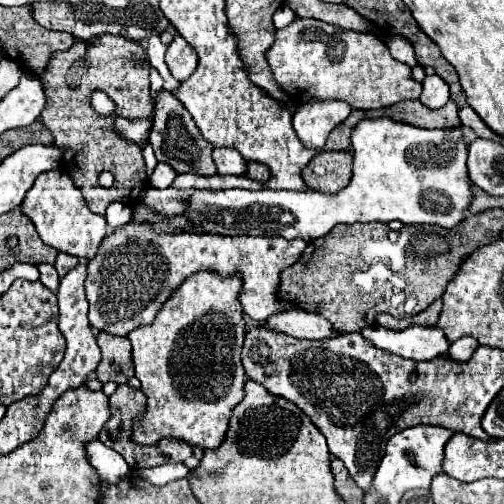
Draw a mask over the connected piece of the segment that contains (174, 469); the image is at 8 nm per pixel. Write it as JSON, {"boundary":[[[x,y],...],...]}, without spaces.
{"boundary":[[[167,463],[167,465],[159,465],[159,467],[151,467],[145,471],[137,471],[137,475],[141,479],[147,479],[153,485],[165,485],[173,479],[181,479],[189,475],[189,469],[183,463]]]}

